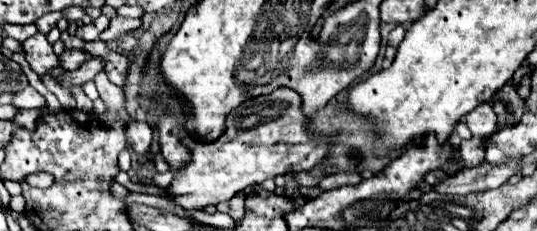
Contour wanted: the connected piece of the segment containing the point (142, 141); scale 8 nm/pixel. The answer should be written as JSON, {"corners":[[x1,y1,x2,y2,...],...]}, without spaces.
{"corners":[[129,121,127,127,125,127,125,139,127,139,127,145,131,149,135,149,141,155,147,155,149,143,153,139,153,129,147,123]]}

